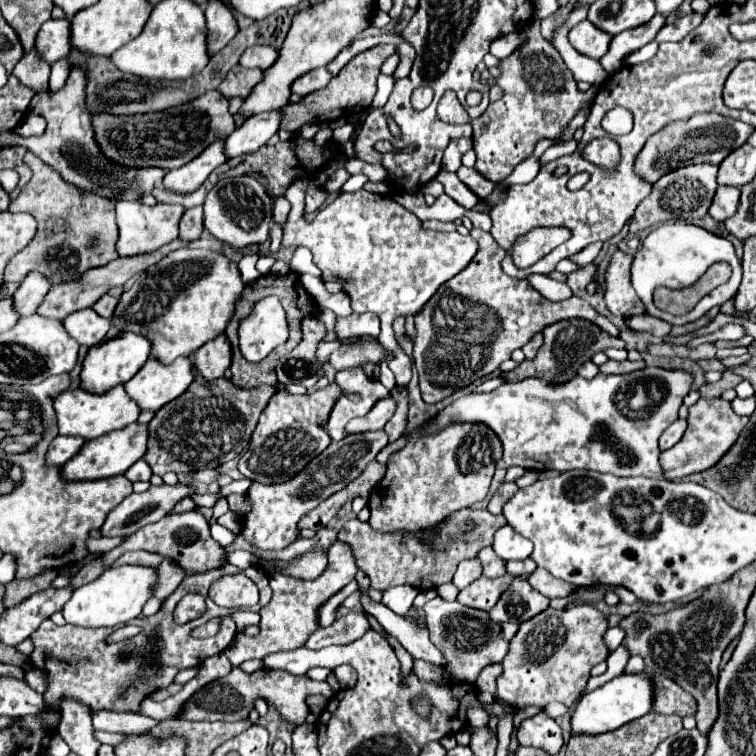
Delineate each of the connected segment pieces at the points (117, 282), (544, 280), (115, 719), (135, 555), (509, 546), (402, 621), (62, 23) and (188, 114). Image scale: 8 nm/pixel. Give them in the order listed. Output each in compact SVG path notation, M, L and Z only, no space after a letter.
M175 238L175 242L169 242L167 246L161 246L159 250L155 250L155 252L151 252L151 254L137 254L137 258L117 258L117 260L109 262L107 266L91 268L91 270L87 270L87 272L81 276L81 280L77 280L77 282L63 282L63 284L53 286L53 288L47 292L47 298L41 302L37 314L45 316L45 318L63 320L63 318L67 318L67 314L73 314L73 312L77 312L77 310L89 308L89 306L93 306L93 302L99 300L109 288L113 288L113 286L123 286L131 276L147 270L149 266L157 264L165 254L169 254L169 252L173 252L173 250L179 250L179 248L185 248L187 244L189 244L187 240Z
M535 274L535 276L529 276L527 278L529 284L547 300L565 300L569 296L573 296L573 292L569 290L567 284L563 282L557 282L557 280L551 280L549 276L541 276L541 274Z
M111 710L93 712L95 730L107 730L107 732L119 732L119 734L143 734L151 730L155 724L157 720L145 718L139 714L121 714L121 712L111 712Z
M139 550L139 552L125 552L121 558L117 558L117 562L115 562L113 566L139 564L139 566L153 566L153 568L157 568L161 560L163 560L163 556L161 556L161 554L151 554L151 552Z
M503 526L497 534L495 534L495 544L493 544L495 554L509 562L509 560L525 560L533 546L527 538L523 538L521 534L515 534L513 526Z
M359 570L355 574L355 582L359 586L359 592L361 592L361 606L365 612L373 614L377 618L377 622L393 636L401 642L401 646L413 656L413 658L421 658L421 660L427 660L435 666L447 666L445 660L443 660L443 654L431 644L429 640L429 632L425 626L419 626L415 620L411 618L403 618L403 616L397 616L395 612L391 612L387 606L383 604L377 604L373 602L371 598L367 598L365 590L367 590L367 584L369 584L369 578L367 574L363 574L363 570Z
M51 18L41 26L41 30L37 34L35 48L43 56L43 60L53 64L55 60L69 54L69 50L71 50L69 28L71 26L69 26L67 18L59 18L59 20Z
M213 90L195 98L193 102L161 112L131 114L123 118L101 112L91 118L91 126L95 130L95 142L99 142L99 150L103 150L105 158L111 158L111 162L119 166L151 166L173 170L197 158L217 136L231 134L235 130L235 120L227 112L227 106L227 98Z

